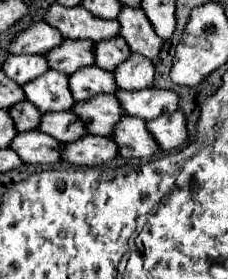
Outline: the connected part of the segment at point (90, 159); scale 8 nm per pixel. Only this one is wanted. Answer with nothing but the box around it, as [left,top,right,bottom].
[63,135,117,165]

